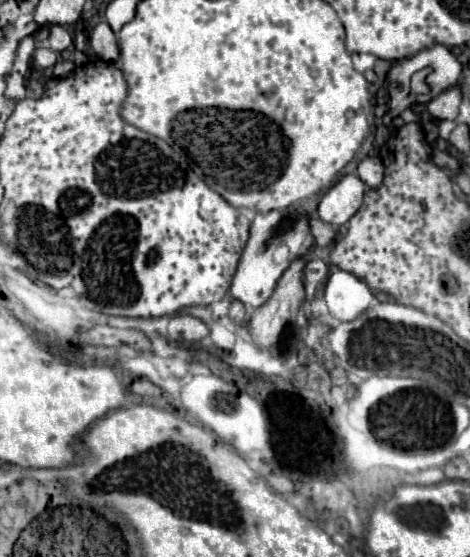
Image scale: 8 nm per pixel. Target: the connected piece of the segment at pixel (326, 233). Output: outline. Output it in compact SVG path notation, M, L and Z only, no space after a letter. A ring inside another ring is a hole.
M312 219L312 221L310 221L310 227L312 227L312 237L314 237L314 241L316 241L318 245L322 245L322 247L330 245L330 243L334 241L334 237L336 237L336 227L326 225L326 223L322 223L320 219Z

